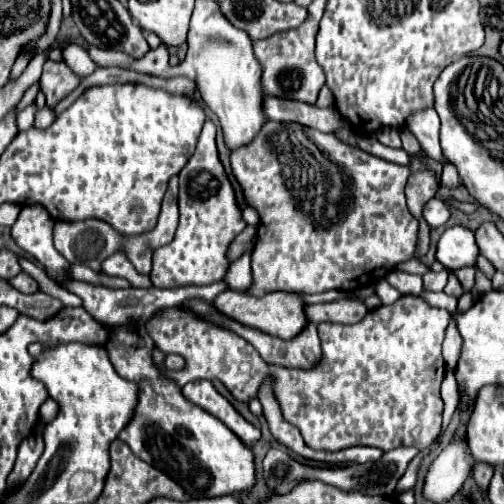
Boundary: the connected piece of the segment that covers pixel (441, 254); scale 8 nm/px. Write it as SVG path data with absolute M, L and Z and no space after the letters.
M450 227L442 233L436 249L436 259L446 269L460 269L466 265L474 265L478 257L478 245L474 241L474 233L466 227Z

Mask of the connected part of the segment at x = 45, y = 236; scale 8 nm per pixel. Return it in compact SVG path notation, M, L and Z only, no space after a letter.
M26 205L12 227L12 237L26 253L44 265L48 277L54 281L64 281L70 263L64 261L64 257L54 249L54 225L55 220L48 215L48 211L44 211L44 207Z

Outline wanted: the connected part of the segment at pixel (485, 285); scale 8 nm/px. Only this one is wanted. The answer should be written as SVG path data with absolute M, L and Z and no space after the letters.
M474 265L474 269L476 269L476 283L474 283L474 287L472 287L472 293L476 295L476 297L480 297L480 295L484 295L484 293L488 293L490 289L492 289L492 285L490 285L490 279Z

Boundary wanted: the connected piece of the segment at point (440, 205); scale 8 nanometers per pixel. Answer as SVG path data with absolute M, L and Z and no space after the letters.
M434 197L424 207L424 219L428 221L430 227L446 225L446 221L450 219L450 209L448 209L448 205L444 201L440 201L438 197Z

